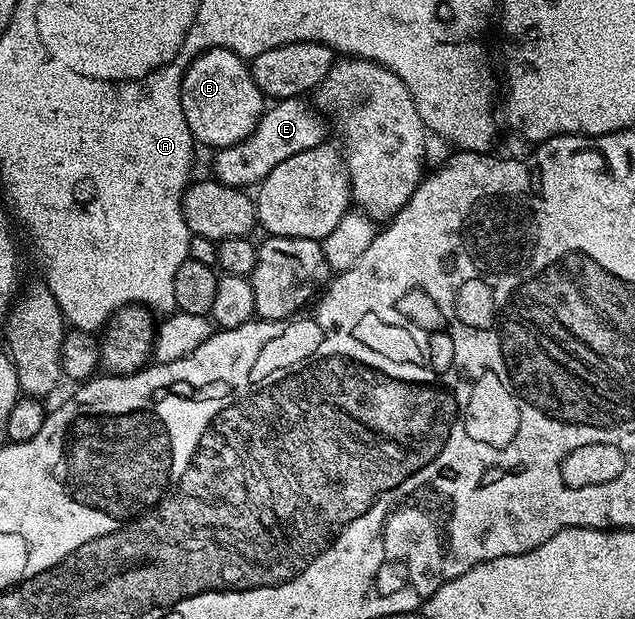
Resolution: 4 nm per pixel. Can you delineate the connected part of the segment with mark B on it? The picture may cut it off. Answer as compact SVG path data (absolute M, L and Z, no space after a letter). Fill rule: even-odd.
M210 48L185 69L180 102L195 141L217 150L247 140L264 111L264 97L252 78L249 63L232 50Z

